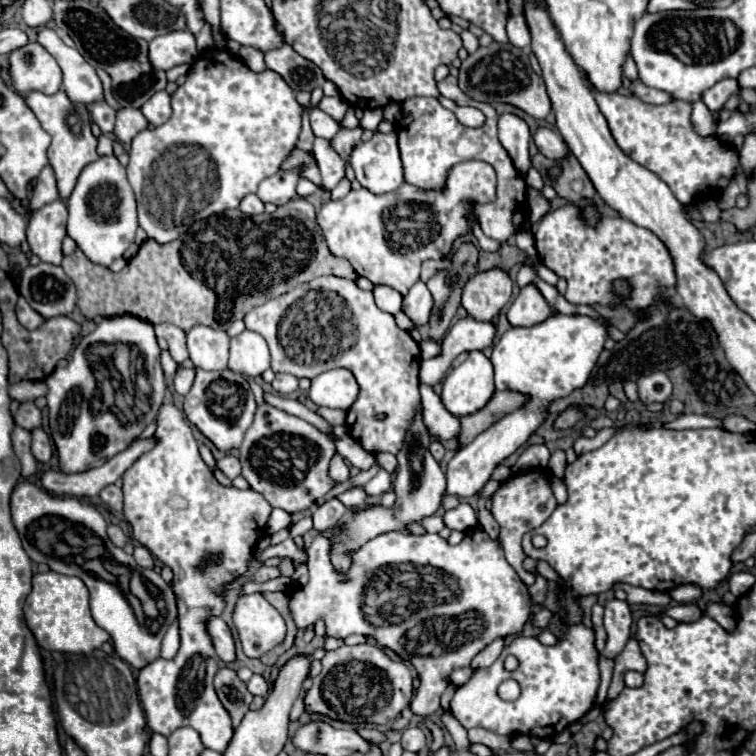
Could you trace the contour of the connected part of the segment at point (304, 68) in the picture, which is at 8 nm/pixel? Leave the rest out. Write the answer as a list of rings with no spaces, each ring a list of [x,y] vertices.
[[[287,43],[267,51],[265,65],[279,73],[293,91],[313,91],[315,87],[331,87],[331,83],[323,77],[321,69],[309,59],[295,53],[293,47]]]

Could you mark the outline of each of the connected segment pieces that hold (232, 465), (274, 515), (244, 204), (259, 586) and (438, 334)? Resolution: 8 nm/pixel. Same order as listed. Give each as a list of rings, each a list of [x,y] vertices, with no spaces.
[[[225,455],[225,457],[221,457],[219,461],[217,461],[217,465],[219,465],[219,469],[229,477],[229,479],[233,479],[233,477],[237,477],[239,473],[241,473],[241,463],[239,463],[239,459],[235,457],[235,455]]]
[[[273,508],[265,527],[266,532],[272,535],[287,527],[292,521],[289,513],[282,509]]]
[[[247,195],[247,197],[241,201],[239,209],[241,209],[243,213],[247,213],[247,215],[255,215],[255,213],[261,213],[261,211],[263,211],[263,203],[261,203],[261,199],[259,199],[257,195]]]
[[[280,576],[276,579],[266,581],[264,583],[257,583],[255,581],[249,581],[245,585],[245,593],[255,593],[255,592],[286,592],[293,586],[292,580],[290,578]]]
[[[443,273],[431,277],[427,281],[427,287],[435,299],[433,313],[429,319],[429,333],[431,333],[433,341],[439,341],[445,335],[445,331],[449,329],[449,323],[461,305],[461,287],[447,285]]]

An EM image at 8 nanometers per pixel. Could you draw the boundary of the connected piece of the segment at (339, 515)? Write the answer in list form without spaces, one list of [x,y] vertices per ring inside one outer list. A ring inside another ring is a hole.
[[[329,499],[313,511],[313,527],[323,533],[337,525],[347,515],[347,507],[339,499]]]

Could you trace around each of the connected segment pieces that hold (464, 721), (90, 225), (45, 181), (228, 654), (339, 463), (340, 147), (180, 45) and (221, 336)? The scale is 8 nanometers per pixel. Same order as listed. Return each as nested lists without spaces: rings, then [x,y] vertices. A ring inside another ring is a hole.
[[[563,597],[561,603],[569,611],[569,631],[559,645],[543,647],[537,639],[515,637],[491,667],[477,669],[463,687],[457,687],[457,693],[451,699],[451,713],[465,729],[483,727],[497,735],[523,733],[545,739],[561,733],[593,707],[599,687],[594,631],[584,626],[583,612],[571,597]],[[507,655],[515,655],[519,659],[517,671],[505,671],[503,661]],[[505,679],[515,679],[519,683],[521,695],[517,701],[503,701],[497,697],[497,687]]]
[[[115,155],[99,157],[81,171],[75,189],[67,199],[67,211],[67,235],[95,265],[111,265],[135,241],[137,203],[125,167]]]
[[[47,165],[47,167],[41,171],[39,179],[37,179],[35,185],[33,185],[33,191],[31,191],[29,199],[31,199],[31,207],[29,207],[29,209],[33,209],[33,211],[37,211],[37,209],[41,209],[43,205],[59,199],[57,179],[53,177],[53,167],[51,167],[51,165]]]
[[[213,617],[209,621],[209,635],[213,639],[215,651],[221,657],[221,661],[233,663],[237,657],[235,657],[235,639],[229,625],[221,617]]]
[[[335,453],[335,457],[333,457],[333,461],[331,461],[331,477],[339,483],[343,483],[343,481],[347,481],[349,479],[349,469],[347,469],[347,465],[345,465],[345,459],[339,455],[339,453]]]
[[[357,127],[357,129],[341,129],[341,131],[331,139],[331,143],[333,143],[335,151],[337,151],[343,159],[349,159],[351,151],[361,143],[361,133],[363,133],[361,127]]]
[[[173,31],[161,37],[155,37],[149,43],[149,63],[153,69],[169,71],[177,65],[191,65],[191,59],[195,61],[199,57],[199,51],[195,47],[195,37],[187,31]]]
[[[195,325],[187,333],[189,359],[195,367],[205,371],[229,369],[229,341],[231,337],[225,331],[215,331],[205,325]]]

